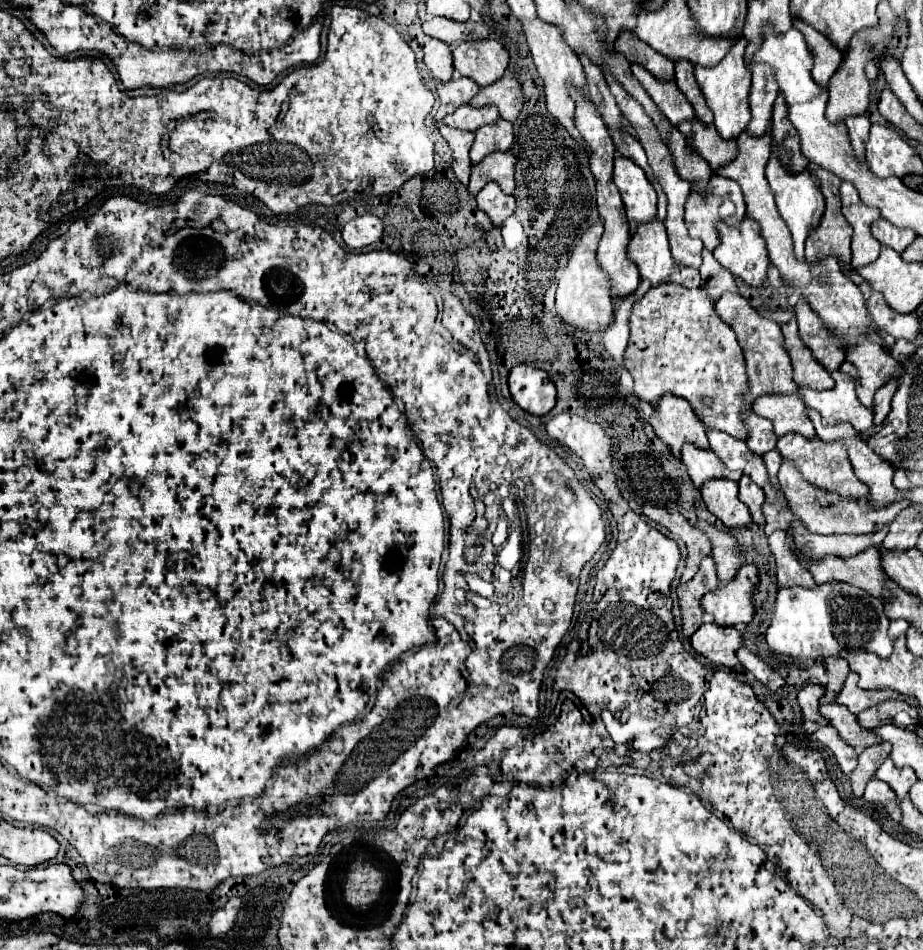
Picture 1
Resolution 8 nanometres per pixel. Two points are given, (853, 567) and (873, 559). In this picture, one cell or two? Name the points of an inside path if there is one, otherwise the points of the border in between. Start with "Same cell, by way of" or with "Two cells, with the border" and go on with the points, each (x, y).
Same cell, by way of (863, 562)

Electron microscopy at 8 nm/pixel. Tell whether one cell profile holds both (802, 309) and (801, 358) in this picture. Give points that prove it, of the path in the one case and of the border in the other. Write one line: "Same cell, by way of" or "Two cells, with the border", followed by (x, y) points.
Two cells, with the border (795, 319), (799, 328), (800, 340), (812, 352), (813, 357), (831, 373)

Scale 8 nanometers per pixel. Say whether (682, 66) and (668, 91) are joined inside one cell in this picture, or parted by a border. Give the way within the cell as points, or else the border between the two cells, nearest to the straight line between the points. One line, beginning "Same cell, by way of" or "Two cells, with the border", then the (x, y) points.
Two cells, with the border (675, 79), (676, 84), (680, 89), (680, 92), (684, 94), (686, 100), (692, 105), (695, 115), (697, 116), (697, 119)

